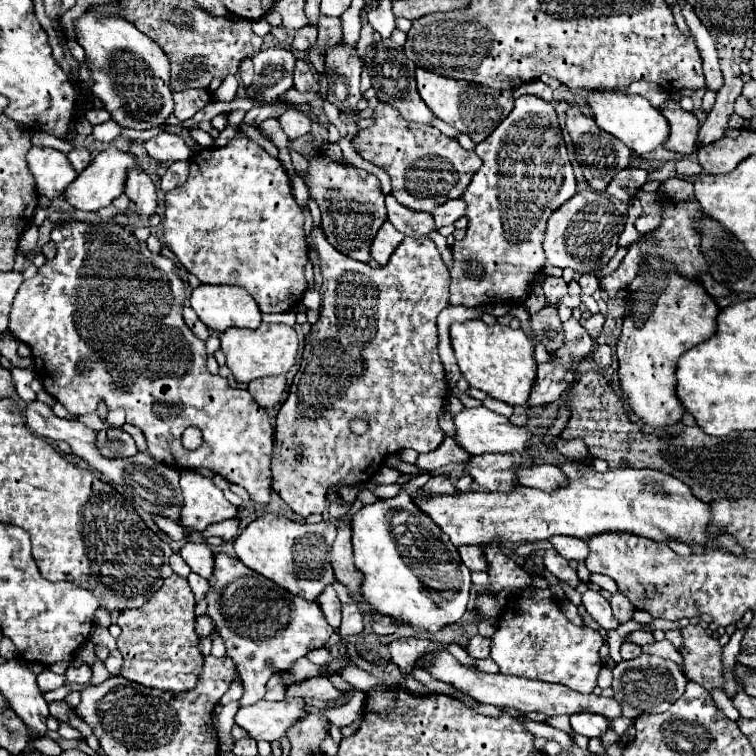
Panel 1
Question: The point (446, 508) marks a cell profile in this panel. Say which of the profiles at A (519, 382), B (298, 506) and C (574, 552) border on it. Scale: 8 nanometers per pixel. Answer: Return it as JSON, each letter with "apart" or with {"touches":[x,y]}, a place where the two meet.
{"A":"apart","B":"apart","C":{"touches":[567,535]}}

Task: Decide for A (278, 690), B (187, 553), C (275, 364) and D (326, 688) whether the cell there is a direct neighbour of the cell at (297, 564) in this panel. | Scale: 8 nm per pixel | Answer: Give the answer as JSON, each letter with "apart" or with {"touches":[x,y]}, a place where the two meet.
{"A":"apart","B":"apart","C":"apart","D":"apart"}

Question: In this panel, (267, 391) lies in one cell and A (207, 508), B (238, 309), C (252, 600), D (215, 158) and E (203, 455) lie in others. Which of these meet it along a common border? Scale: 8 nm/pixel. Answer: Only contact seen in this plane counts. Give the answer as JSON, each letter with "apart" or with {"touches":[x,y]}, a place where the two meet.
{"A":"apart","B":"apart","C":"apart","D":"apart","E":{"touches":[255,400]}}

